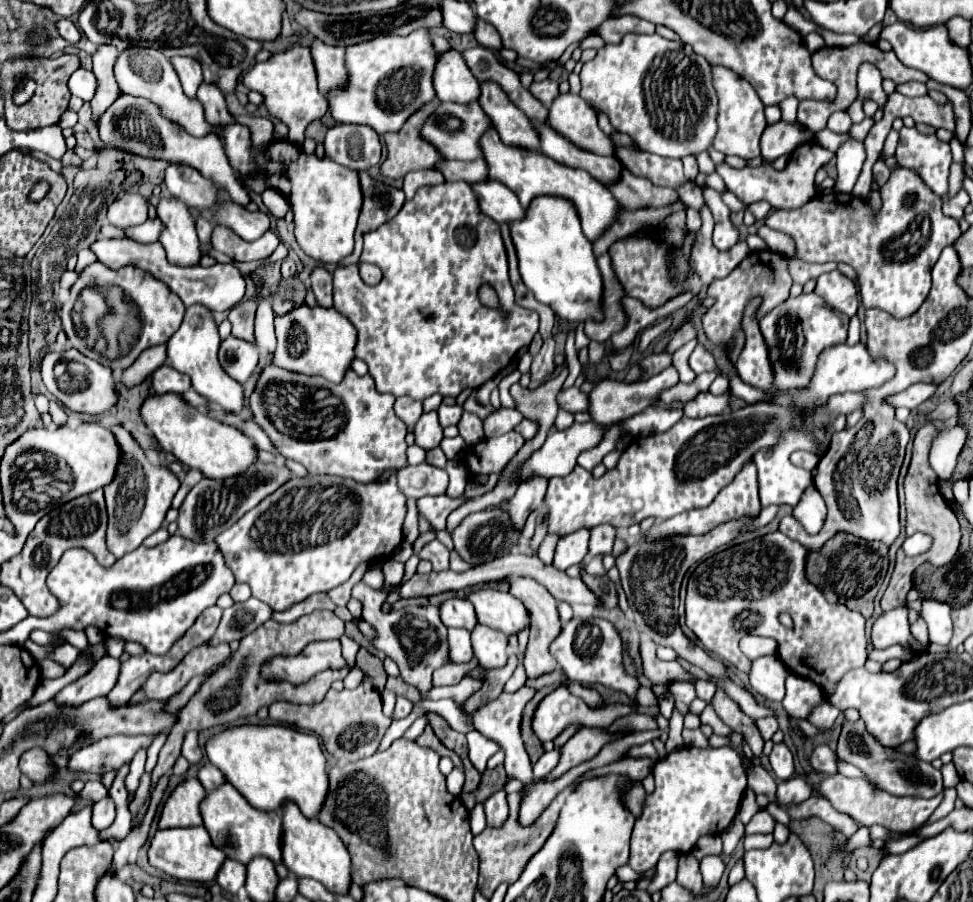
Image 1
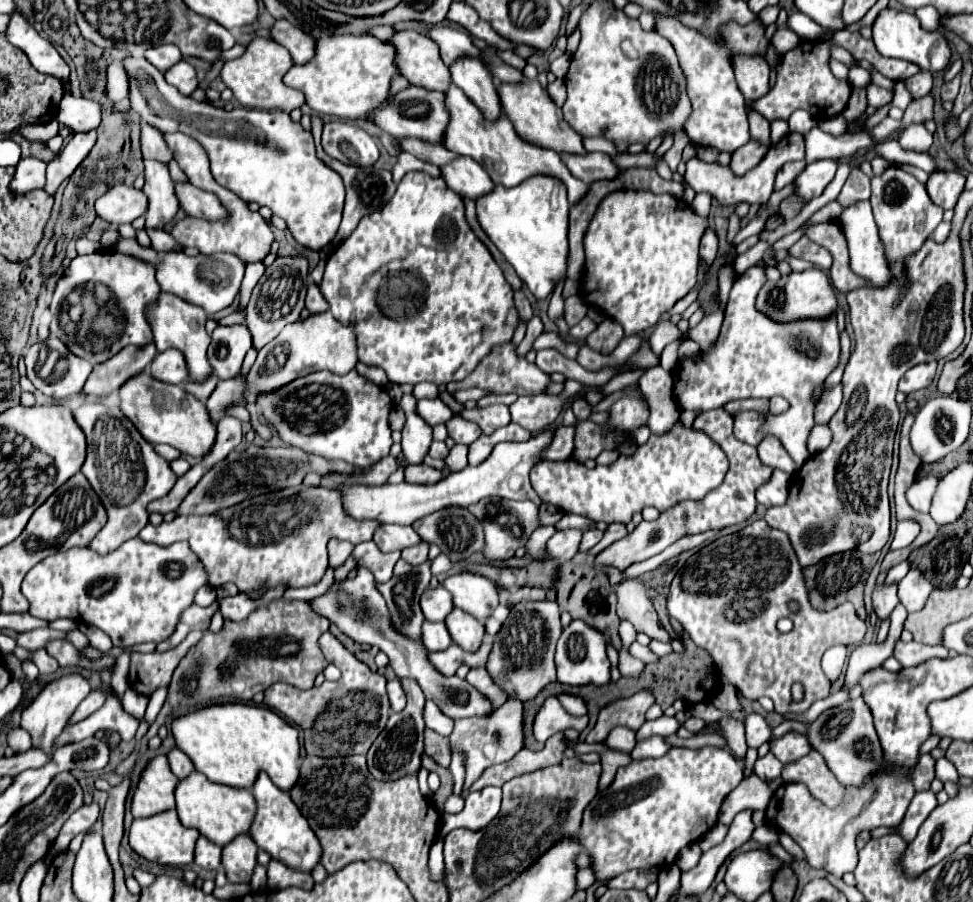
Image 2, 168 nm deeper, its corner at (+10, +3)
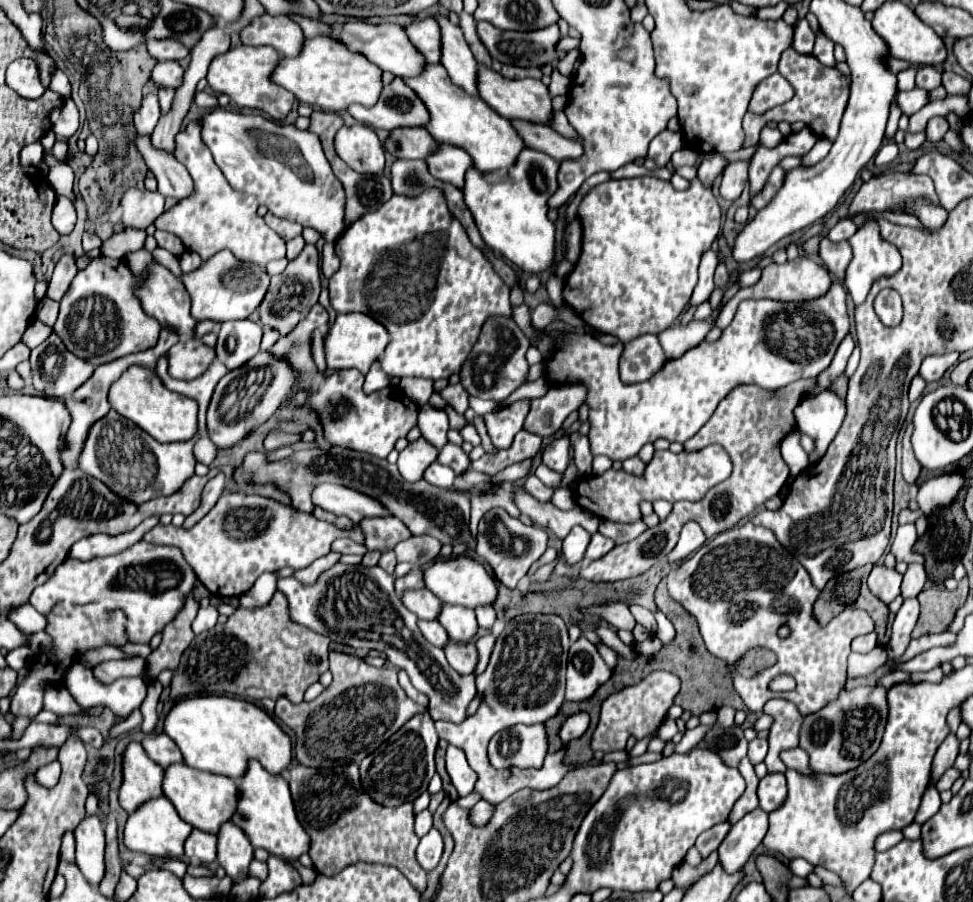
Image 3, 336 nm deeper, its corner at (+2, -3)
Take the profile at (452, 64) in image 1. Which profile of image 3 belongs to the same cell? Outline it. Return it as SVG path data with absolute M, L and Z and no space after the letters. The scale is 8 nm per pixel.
M351 21L345 25L333 25L333 27L335 27L335 33L333 33L335 39L341 39L351 51L361 51L369 61L377 63L377 67L393 73L395 77L401 77L401 79L415 77L415 75L421 75L427 67L423 53L417 47L413 47L405 29L399 25L391 25L391 23L371 25L365 21Z

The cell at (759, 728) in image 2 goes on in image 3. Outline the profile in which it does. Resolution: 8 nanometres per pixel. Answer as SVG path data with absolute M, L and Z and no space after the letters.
M753 739L749 743L749 755L747 755L751 759L751 763L753 765L761 763L765 759L765 755L767 755L767 739Z

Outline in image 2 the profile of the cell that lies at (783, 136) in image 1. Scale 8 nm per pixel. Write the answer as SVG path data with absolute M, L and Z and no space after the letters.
M749 141L749 143L745 143L741 149L737 149L737 151L731 155L729 169L731 169L735 175L743 175L743 173L747 173L749 169L753 169L753 167L763 159L765 153L767 153L767 147L759 145L757 141Z

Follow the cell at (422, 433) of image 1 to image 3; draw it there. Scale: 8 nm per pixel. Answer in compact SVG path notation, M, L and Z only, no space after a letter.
M419 437L417 441L409 443L401 453L399 453L399 461L397 461L397 467L399 467L399 473L405 481L409 483L415 483L423 477L425 469L437 459L437 449L425 441L423 437Z

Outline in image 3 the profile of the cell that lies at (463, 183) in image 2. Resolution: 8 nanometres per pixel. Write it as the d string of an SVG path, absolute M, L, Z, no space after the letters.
M439 143L437 155L431 155L427 159L427 165L435 179L463 189L465 173L469 171L469 167L473 167L473 159L459 147L443 147Z

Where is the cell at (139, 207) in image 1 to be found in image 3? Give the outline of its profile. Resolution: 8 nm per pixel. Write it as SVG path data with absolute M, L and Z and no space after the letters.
M127 189L121 197L121 223L125 227L147 229L161 213L163 213L161 193L157 191L141 191L141 189Z

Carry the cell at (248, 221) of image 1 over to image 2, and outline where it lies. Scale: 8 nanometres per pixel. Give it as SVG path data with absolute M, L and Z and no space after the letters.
M175 183L175 193L181 211L185 211L187 215L203 219L221 219L227 215L227 211L213 193L201 191L191 183Z

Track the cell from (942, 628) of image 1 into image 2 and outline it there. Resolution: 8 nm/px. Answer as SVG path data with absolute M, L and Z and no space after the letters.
M909 569L909 573L899 581L899 601L909 613L921 611L929 599L933 585L923 577L919 569Z

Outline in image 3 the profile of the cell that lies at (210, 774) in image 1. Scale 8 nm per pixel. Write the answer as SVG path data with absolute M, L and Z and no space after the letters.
M157 733L157 735L147 735L143 737L143 747L147 751L147 755L159 763L161 767L169 767L173 763L181 763L183 755L179 751L179 747L173 743L173 739L169 739L169 735L165 733Z

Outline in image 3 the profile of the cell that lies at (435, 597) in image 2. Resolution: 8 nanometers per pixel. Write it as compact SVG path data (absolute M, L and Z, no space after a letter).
M429 589L407 591L403 595L403 603L409 611L413 611L419 619L425 619L425 621L435 621L443 607L441 599L437 599Z

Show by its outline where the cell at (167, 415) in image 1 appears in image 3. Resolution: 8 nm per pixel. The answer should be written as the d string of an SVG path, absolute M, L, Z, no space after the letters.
M129 367L109 391L111 407L131 419L159 443L181 443L197 435L197 403L185 395L169 391L155 371L145 367Z

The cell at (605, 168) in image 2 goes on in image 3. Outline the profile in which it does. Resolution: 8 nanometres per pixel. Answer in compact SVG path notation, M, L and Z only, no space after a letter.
M513 121L513 125L517 125L517 131L521 131L521 137L525 139L525 143L529 143L531 149L547 153L557 163L563 163L567 159L579 159L583 155L581 143L559 135L551 127L533 125L525 121Z

